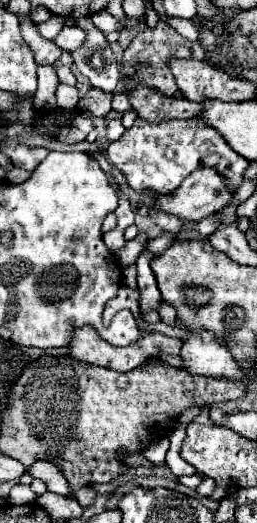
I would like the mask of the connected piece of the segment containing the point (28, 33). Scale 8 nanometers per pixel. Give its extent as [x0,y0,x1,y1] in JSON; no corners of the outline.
[20,16,62,66]

